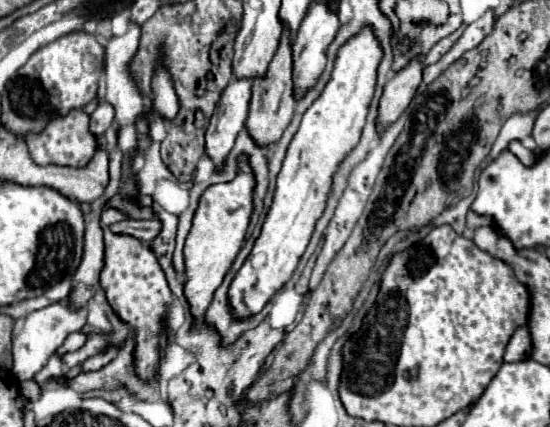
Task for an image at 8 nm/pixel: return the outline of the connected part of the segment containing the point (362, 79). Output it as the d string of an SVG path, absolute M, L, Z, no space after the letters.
M364 26L356 36L338 48L328 84L302 116L300 128L288 146L282 170L276 180L274 202L264 220L260 238L256 240L248 260L238 270L230 286L228 296L234 314L252 316L260 312L270 296L278 292L296 270L298 260L314 232L314 224L324 212L332 176L338 170L338 164L360 140L368 106L374 98L380 60L380 40L370 26Z

